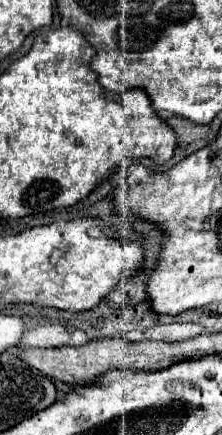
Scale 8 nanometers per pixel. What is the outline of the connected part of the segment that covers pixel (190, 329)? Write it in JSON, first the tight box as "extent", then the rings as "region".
{"extent":[143,324,203,342],"region":[[[169,324],[169,326],[153,326],[143,332],[143,340],[163,340],[163,342],[177,342],[189,340],[203,334],[199,324]]]}

